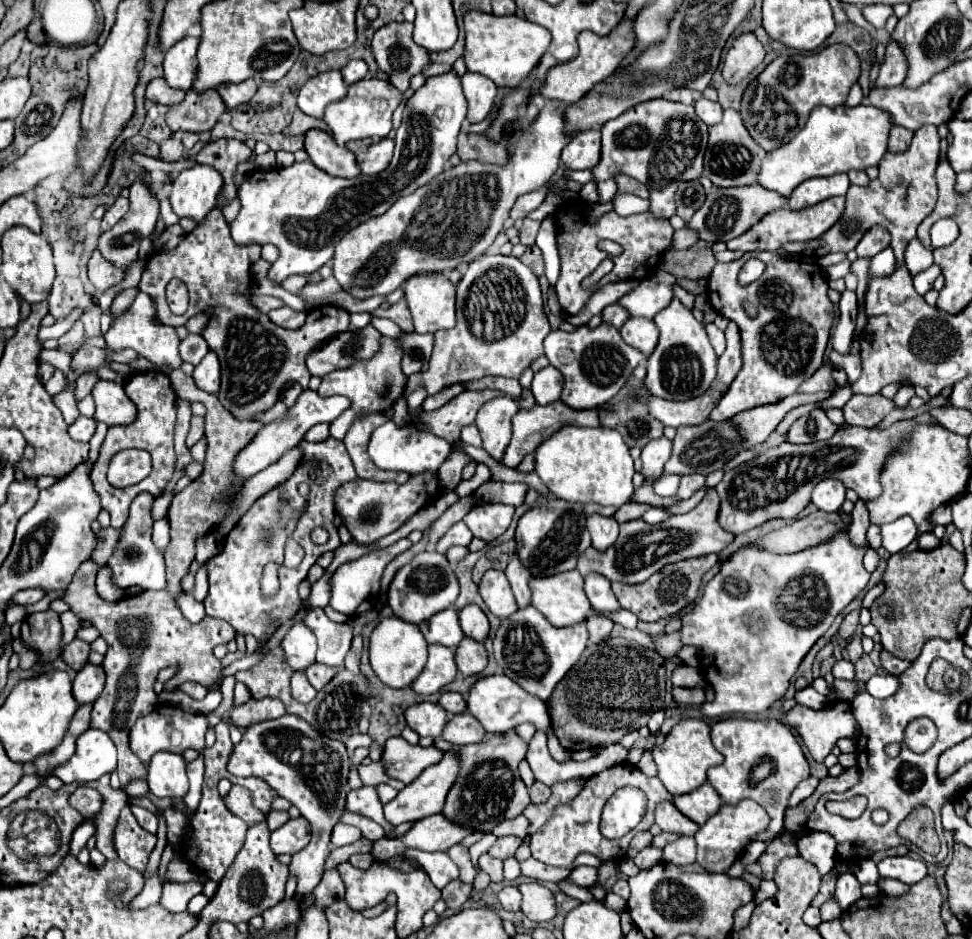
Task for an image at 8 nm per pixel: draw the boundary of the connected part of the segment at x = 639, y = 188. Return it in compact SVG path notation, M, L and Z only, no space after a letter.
M617 174L615 180L617 180L617 186L619 186L619 194L627 192L627 194L635 194L639 198L649 198L649 190L645 188L645 184L637 182L635 178L629 178L625 174Z

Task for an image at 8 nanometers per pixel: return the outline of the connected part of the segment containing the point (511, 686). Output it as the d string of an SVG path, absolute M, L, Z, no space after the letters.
M503 674L479 678L469 690L467 710L481 722L481 726L487 732L493 732L493 734L503 734L523 722L535 724L537 730L547 730L551 726L551 718L549 718L545 702L541 702L539 698L521 690L521 686L517 686L517 682L513 682L511 678L505 678Z

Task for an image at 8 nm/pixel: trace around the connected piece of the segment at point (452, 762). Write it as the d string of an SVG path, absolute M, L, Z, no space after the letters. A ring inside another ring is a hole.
M457 746L451 748L449 752L445 752L443 760L431 768L427 768L419 778L415 778L411 784L407 784L399 794L397 798L393 798L389 804L385 804L385 818L397 826L397 824L403 824L403 822L417 822L421 818L427 818L431 814L437 814L443 810L443 804L445 804L445 798L447 798L447 792L451 790L453 782L457 780L457 770L459 770L459 758L457 758Z

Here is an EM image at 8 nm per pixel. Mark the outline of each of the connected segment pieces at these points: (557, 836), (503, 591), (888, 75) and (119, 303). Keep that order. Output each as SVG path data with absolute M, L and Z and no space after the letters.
M617 764L617 766L611 766L611 768L591 776L585 782L583 790L571 802L555 806L555 810L549 816L547 824L531 836L533 858L543 862L543 864L551 864L551 866L571 866L577 854L589 852L589 854L595 854L597 858L603 860L603 866L599 868L601 882L605 882L609 876L613 876L617 872L617 868L615 868L617 856L619 858L623 856L623 848L621 848L621 840L609 840L599 832L599 820L601 820L601 810L605 806L605 800L609 800L611 794L617 788L623 788L625 784L627 786L637 786L637 788L641 788L645 792L645 796L647 796L647 812L645 812L645 816L639 822L635 832L649 830L651 824L653 824L653 810L655 810L657 802L671 800L671 794L665 790L665 786L661 784L659 778L649 778L639 768L635 768L631 764Z
M489 570L479 584L479 592L487 608L499 618L507 618L517 610L517 602L513 598L509 580L501 570Z
M891 40L887 44L887 54L885 54L885 62L879 68L879 78L877 78L877 86L897 86L903 84L907 76L907 58L903 48Z
M129 288L129 290L123 290L121 294L117 294L117 298L113 300L113 304L111 304L111 318L115 320L117 316L121 316L129 306L131 306L131 302L135 300L135 294L137 294L139 290L137 288Z

